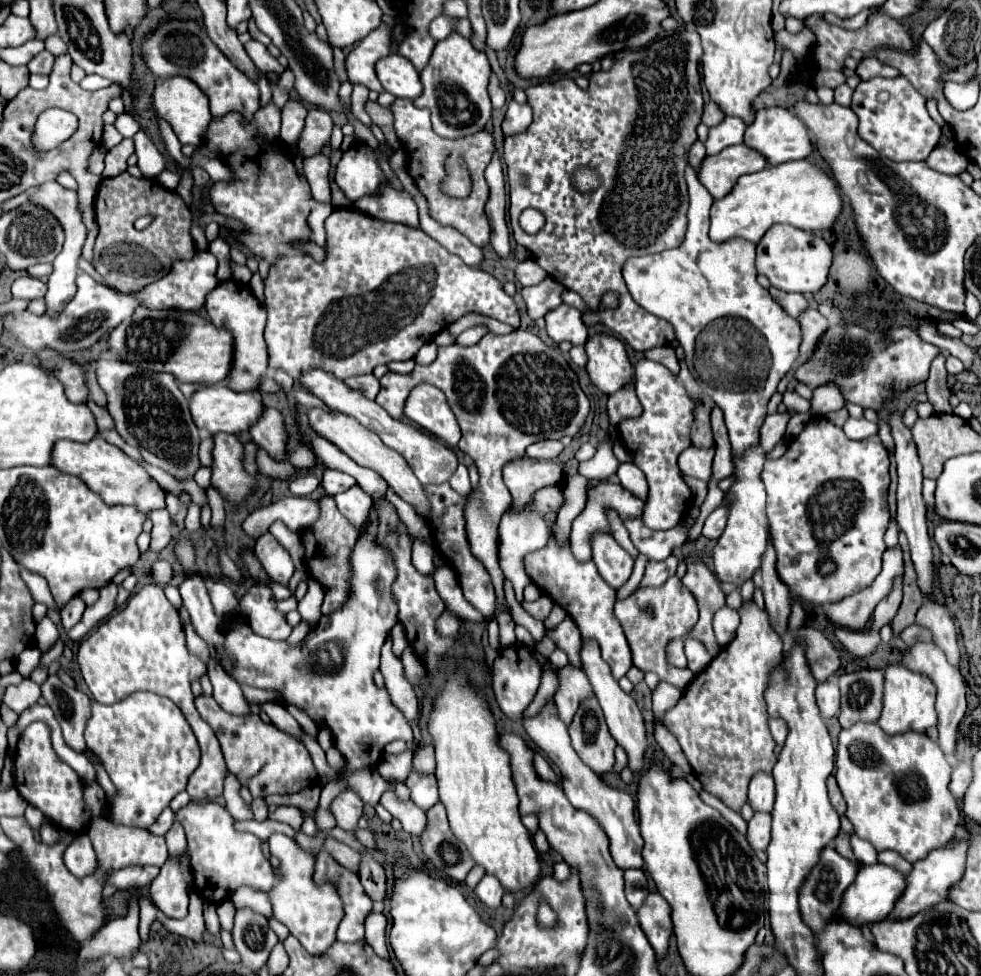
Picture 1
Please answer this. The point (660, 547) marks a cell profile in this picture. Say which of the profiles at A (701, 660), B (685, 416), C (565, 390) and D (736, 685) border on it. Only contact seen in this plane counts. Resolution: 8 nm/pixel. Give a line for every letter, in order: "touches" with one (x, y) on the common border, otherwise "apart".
A: apart
B: touches (666, 528)
C: apart
D: apart

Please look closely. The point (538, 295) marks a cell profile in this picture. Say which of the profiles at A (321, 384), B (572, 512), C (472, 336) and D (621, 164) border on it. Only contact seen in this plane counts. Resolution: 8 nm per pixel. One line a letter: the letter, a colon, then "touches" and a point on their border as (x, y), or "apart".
A: apart
B: apart
C: apart
D: touches (557, 280)

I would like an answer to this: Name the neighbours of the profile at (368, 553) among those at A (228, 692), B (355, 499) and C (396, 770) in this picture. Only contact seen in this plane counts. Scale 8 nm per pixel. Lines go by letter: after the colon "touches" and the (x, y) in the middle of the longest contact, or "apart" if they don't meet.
A: touches (230, 674)
B: touches (368, 521)
C: touches (379, 760)

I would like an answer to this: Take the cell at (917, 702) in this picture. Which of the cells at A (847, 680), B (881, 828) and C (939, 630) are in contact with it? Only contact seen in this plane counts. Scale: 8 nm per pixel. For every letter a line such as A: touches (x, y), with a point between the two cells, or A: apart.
A: touches (883, 694)
B: touches (898, 733)
C: apart

